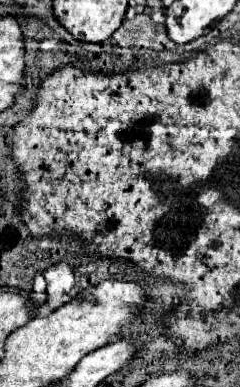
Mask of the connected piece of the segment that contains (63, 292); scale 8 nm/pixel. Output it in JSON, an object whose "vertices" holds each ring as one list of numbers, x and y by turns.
{"vertices":[[63,259,43,273,47,281,47,303,51,309,61,307,65,301,69,301,69,291,73,287,73,267]]}

